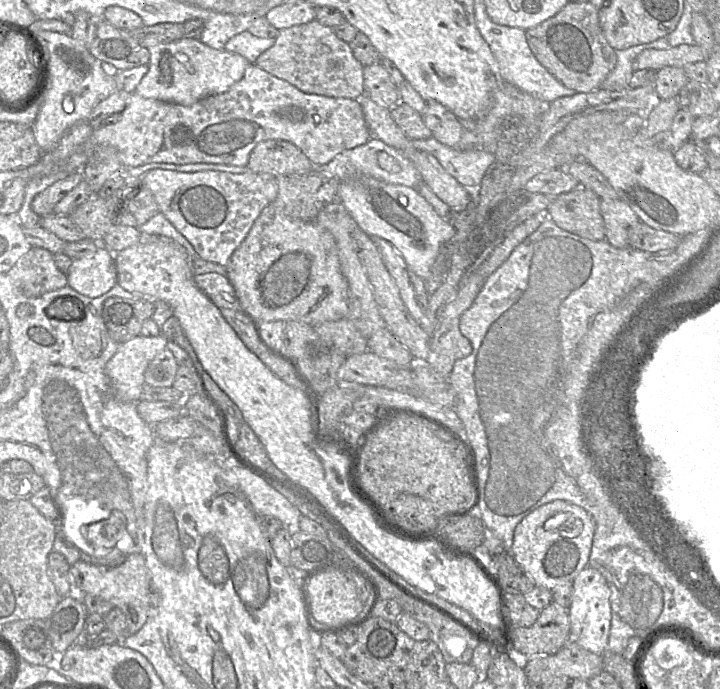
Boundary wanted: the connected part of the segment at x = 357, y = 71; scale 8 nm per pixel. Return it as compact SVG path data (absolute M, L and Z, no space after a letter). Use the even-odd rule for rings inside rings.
M317 20L279 30L274 45L255 64L307 94L359 101L365 95L364 66L354 57L350 44L338 38L333 28Z

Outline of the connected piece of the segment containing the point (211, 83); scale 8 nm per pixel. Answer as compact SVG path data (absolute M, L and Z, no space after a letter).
M182 38L148 47L148 71L135 92L145 98L189 106L214 94L226 92L239 81L251 64L237 53L213 49L198 39Z

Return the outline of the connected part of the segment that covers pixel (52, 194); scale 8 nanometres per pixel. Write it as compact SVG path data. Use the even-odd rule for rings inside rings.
M74 172L56 181L34 197L31 203L32 210L41 217L52 214L55 205L81 180L83 180L82 172Z

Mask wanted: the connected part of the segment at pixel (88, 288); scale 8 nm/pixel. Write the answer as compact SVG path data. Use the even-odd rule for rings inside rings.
M101 246L92 256L73 259L67 282L75 291L90 298L107 293L117 284L114 253Z

